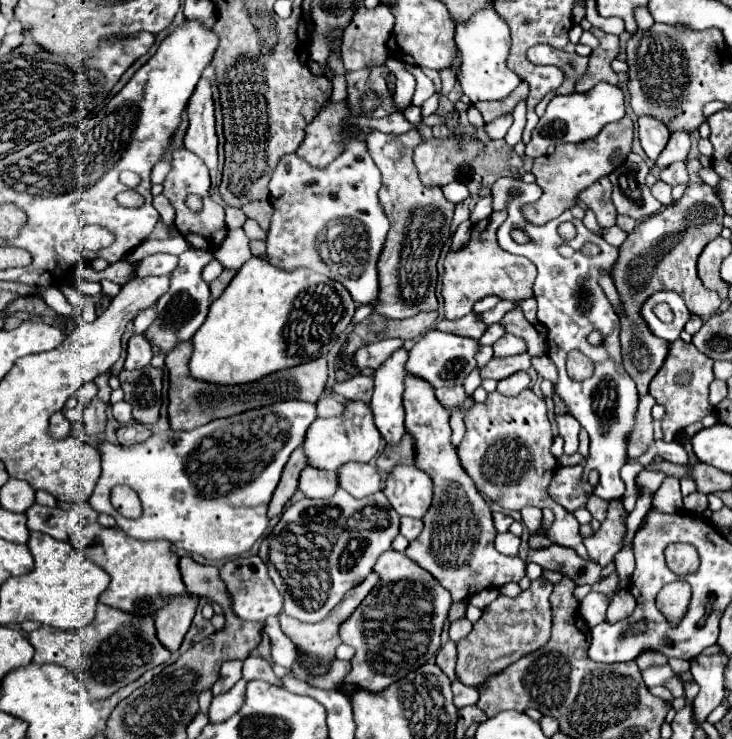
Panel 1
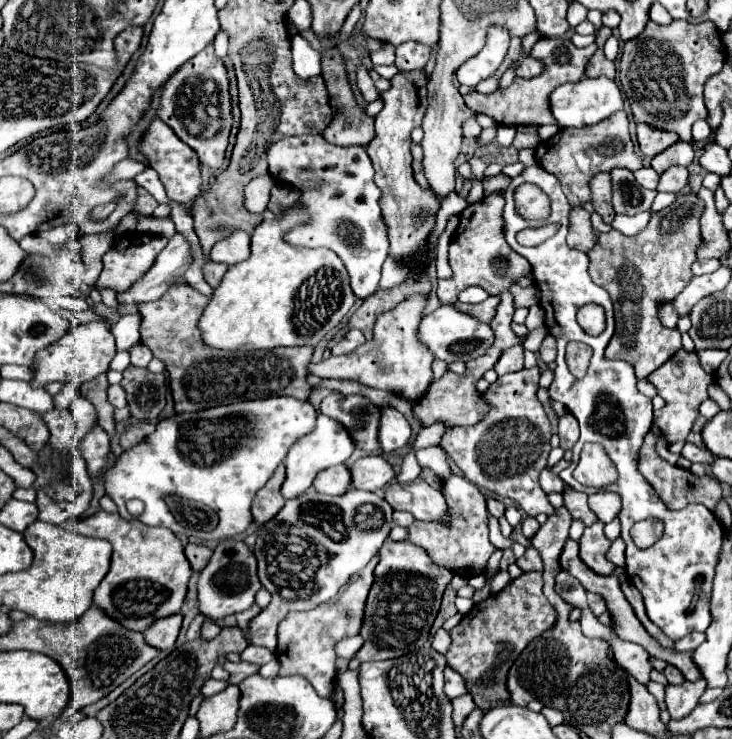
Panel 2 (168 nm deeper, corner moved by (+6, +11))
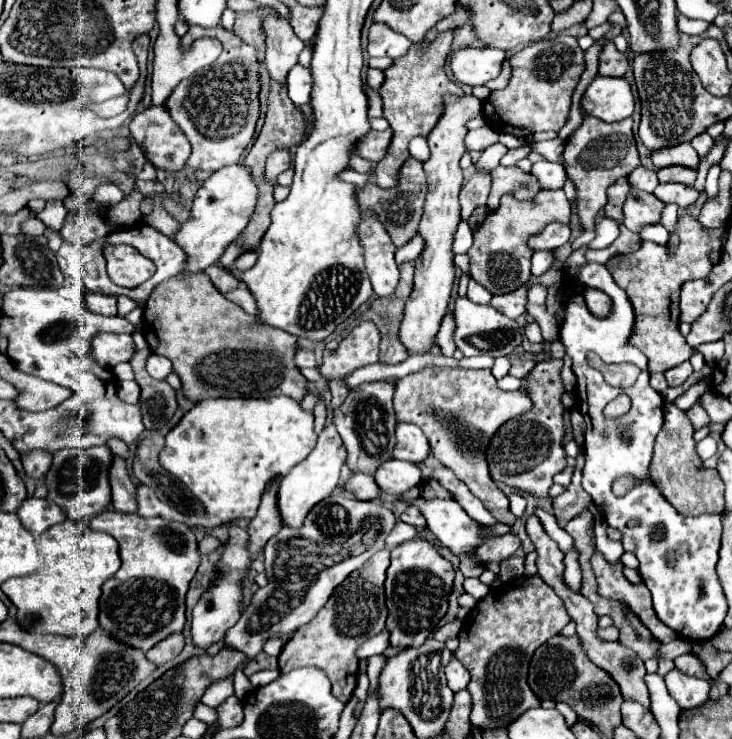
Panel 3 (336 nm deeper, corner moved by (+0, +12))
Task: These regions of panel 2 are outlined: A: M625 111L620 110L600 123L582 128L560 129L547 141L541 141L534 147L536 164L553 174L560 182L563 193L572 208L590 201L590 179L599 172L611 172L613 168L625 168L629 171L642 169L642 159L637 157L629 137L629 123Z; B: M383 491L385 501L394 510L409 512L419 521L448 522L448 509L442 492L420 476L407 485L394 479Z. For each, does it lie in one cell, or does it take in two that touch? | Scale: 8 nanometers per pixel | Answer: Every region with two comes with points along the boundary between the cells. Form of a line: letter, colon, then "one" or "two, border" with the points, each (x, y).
A: one
B: one

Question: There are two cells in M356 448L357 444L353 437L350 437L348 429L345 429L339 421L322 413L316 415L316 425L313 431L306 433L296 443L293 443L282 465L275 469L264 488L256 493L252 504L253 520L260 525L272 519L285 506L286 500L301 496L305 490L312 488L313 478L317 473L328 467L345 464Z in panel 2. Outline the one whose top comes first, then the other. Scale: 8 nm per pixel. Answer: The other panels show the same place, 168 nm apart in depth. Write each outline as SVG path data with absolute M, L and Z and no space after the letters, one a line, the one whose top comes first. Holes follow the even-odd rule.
M319 413L316 415L316 425L313 431L300 437L287 452L283 462L286 468L286 479L281 486L282 496L285 496L286 500L301 496L305 490L312 488L313 478L317 473L328 467L345 464L356 448L357 444L353 437L350 437L348 429L332 417Z
M284 464L279 465L268 483L261 488L252 504L253 520L257 524L264 524L272 519L286 503L285 496L282 496L281 486L286 479L286 468Z

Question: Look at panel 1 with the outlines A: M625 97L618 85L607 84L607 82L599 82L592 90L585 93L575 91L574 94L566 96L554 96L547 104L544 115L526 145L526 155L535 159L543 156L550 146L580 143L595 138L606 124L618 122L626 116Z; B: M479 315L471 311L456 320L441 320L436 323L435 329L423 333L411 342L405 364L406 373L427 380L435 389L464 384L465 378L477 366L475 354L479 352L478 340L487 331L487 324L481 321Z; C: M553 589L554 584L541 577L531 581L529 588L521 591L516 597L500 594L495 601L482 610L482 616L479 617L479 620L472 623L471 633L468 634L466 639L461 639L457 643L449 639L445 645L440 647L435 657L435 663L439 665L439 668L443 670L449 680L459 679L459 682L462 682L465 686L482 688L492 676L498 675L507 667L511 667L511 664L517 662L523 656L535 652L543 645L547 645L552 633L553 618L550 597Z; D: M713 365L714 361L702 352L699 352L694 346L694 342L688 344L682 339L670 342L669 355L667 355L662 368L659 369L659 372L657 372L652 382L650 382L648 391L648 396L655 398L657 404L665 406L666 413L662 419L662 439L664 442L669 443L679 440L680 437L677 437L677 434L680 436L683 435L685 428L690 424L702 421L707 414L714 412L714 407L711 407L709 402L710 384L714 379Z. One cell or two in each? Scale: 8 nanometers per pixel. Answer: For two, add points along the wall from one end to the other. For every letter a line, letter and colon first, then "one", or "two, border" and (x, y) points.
A: one
B: two, border (435, 329), (466, 335), (477, 340)
C: two, border (456, 643), (455, 675), (457, 678)
D: one

